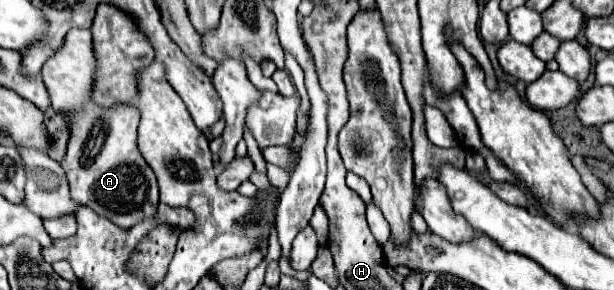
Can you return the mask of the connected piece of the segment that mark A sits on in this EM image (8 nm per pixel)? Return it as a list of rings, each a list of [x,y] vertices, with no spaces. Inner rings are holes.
[[[72,28],[66,34],[64,44],[44,62],[40,74],[46,90],[50,92],[52,108],[56,112],[68,112],[72,120],[72,134],[62,162],[72,200],[80,206],[92,208],[96,214],[106,216],[122,228],[130,228],[140,220],[154,216],[158,186],[154,172],[136,148],[136,128],[140,120],[138,110],[124,104],[104,110],[90,102],[94,68],[90,30]]]

